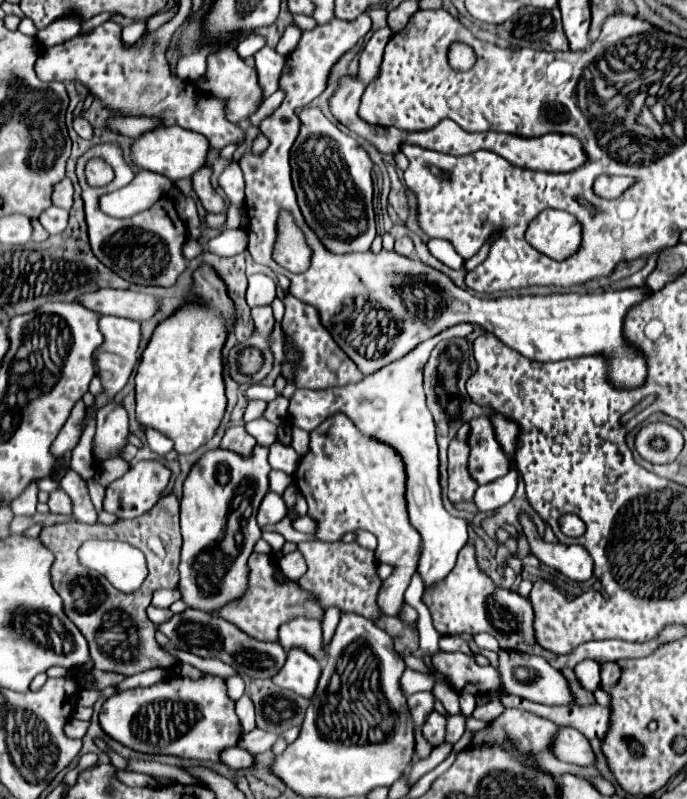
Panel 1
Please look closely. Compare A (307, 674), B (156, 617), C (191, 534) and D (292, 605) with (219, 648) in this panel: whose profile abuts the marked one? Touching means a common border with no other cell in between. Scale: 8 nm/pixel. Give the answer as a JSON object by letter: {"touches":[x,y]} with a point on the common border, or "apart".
{"A":{"touches":[283,665]},"B":{"touches":[165,622]},"C":{"touches":[200,609]},"D":{"touches":[242,629]}}

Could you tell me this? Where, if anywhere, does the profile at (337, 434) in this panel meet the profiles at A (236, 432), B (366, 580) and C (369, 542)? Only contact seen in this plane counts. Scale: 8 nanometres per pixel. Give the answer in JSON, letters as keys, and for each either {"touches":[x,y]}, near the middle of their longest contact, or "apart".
{"A":"apart","B":{"touches":[377,599]},"C":{"touches":[370,533]}}

